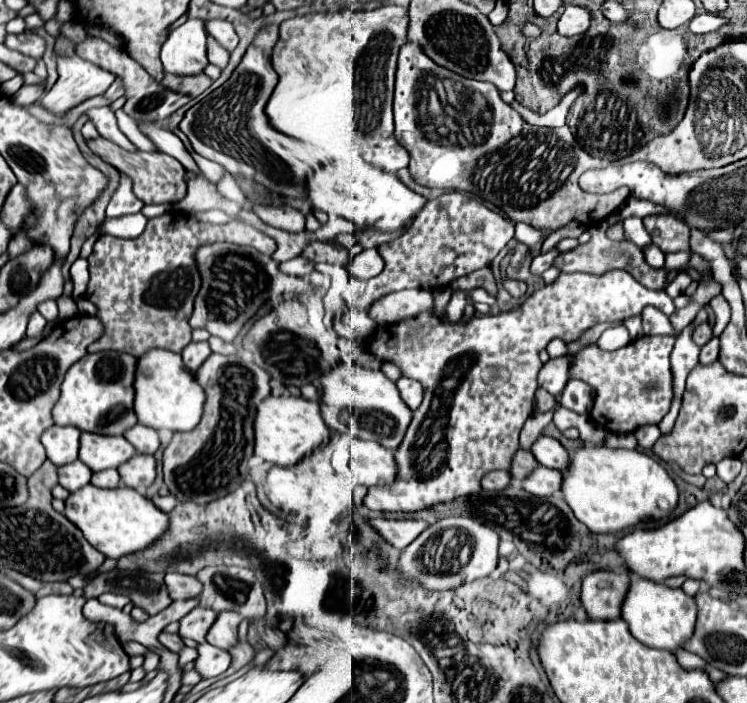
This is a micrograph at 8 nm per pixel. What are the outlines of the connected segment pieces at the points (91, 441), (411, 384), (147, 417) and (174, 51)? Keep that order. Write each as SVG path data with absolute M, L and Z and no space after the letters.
M81 432L79 440L79 460L99 472L105 468L117 468L129 456L135 454L135 448L123 436L97 436Z
M399 378L397 380L397 388L399 388L399 394L403 398L403 402L411 408L411 410L417 410L421 400L423 400L423 388L417 380L411 380L411 378Z
M151 348L143 356L137 358L137 376L135 376L135 400L133 408L139 424L161 430L167 428L171 432L177 430L193 430L199 424L205 392L197 384L195 376L181 362L181 354Z
M189 18L185 24L171 30L167 42L161 48L161 62L169 74L203 74L207 66L207 34L203 20Z

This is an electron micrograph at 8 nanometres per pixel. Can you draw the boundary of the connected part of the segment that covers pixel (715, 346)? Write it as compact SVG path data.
M711 338L699 354L699 362L701 364L713 364L719 358L719 338Z

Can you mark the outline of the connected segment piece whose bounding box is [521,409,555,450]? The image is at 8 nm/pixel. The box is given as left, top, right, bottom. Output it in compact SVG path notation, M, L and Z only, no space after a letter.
M555 409L549 410L549 412L539 412L539 410L535 410L535 412L531 414L531 418L525 422L525 426L523 426L523 430L521 430L521 446L523 446L523 448L529 450L529 444L531 444L537 436L541 436L541 430L553 420L554 411Z

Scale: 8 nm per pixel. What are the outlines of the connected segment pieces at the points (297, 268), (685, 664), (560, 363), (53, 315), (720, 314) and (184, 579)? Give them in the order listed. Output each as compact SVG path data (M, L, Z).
M300 255L281 263L279 268L282 272L291 276L305 276L305 274L313 272L313 262L309 262L309 260Z
M678 649L674 654L679 664L685 669L703 669L707 664L705 660L696 654L687 652L684 649Z
M567 356L565 358L555 358L549 360L541 372L539 372L539 386L545 388L549 394L557 396L563 392L569 376L567 376Z
M55 299L43 301L38 305L37 310L47 322L57 322L59 319L59 311Z
M717 296L715 300L711 300L709 303L715 312L715 324L713 324L713 336L721 336L721 332L725 330L725 326L729 324L729 318L731 318L731 310L729 310L729 304L723 296Z
M169 572L169 574L165 574L165 584L167 584L169 596L173 600L189 600L189 598L197 598L201 594L201 584L195 576Z

